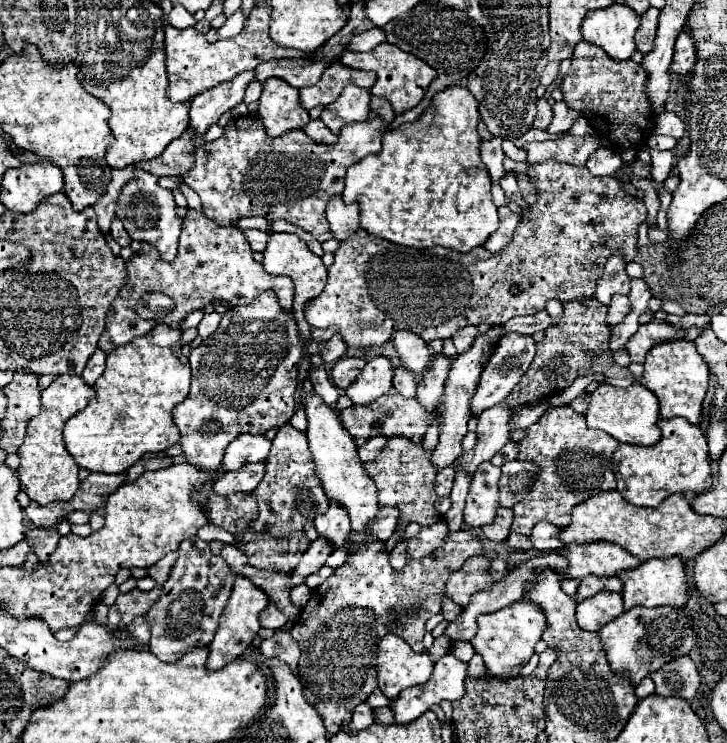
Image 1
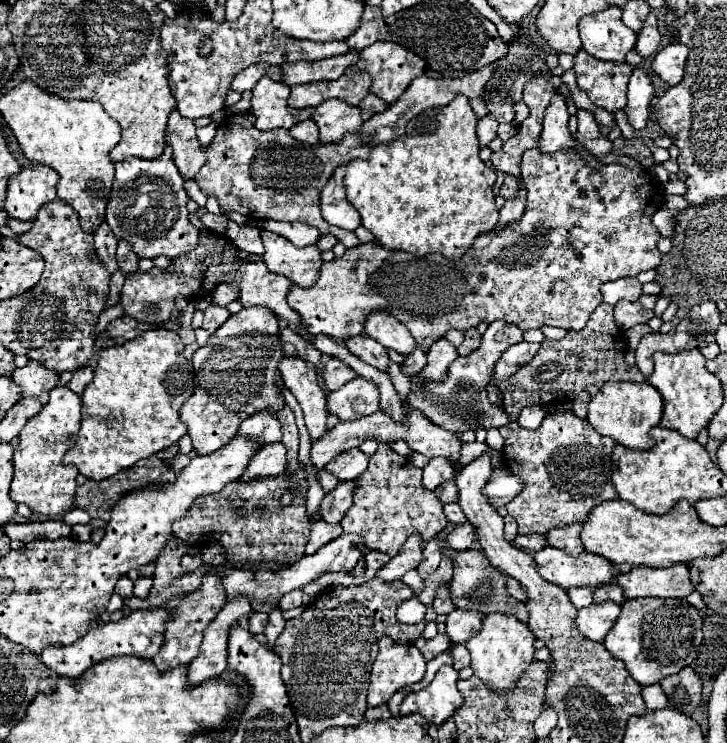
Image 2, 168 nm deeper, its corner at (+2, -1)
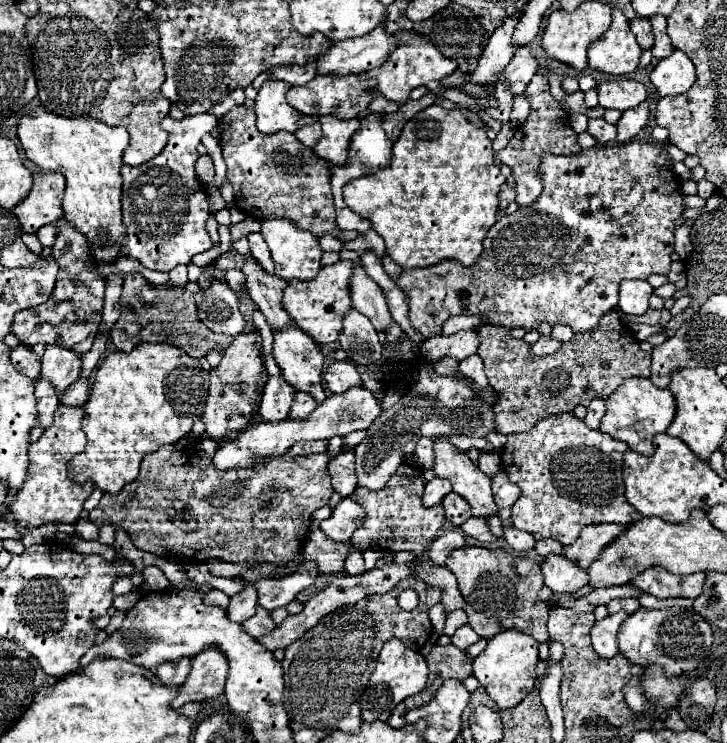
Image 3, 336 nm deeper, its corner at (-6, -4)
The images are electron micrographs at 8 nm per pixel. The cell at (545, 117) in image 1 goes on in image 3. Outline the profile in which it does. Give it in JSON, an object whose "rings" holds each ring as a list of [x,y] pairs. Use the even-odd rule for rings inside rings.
{"rings":[[[535,75],[535,79],[529,83],[525,97],[531,105],[531,113],[527,117],[527,121],[517,127],[515,135],[511,137],[511,141],[507,143],[507,147],[503,151],[497,153],[497,159],[505,165],[511,167],[513,177],[517,181],[517,205],[519,207],[527,207],[531,205],[543,191],[543,181],[539,179],[539,159],[543,153],[555,153],[555,155],[567,155],[567,153],[579,153],[581,147],[577,145],[577,133],[569,127],[569,117],[565,113],[565,109],[553,99],[553,95],[549,93],[549,83],[543,75]]]}

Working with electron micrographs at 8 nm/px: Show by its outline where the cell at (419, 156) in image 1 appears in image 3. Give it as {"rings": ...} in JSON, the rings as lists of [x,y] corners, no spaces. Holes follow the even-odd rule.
{"rings":[[[431,105],[409,119],[393,145],[391,165],[375,171],[373,175],[363,175],[349,181],[343,187],[345,203],[363,219],[373,223],[373,229],[383,237],[387,255],[403,269],[431,267],[445,259],[455,259],[461,265],[471,265],[477,261],[483,239],[489,227],[497,221],[499,207],[499,187],[505,177],[495,165],[495,155],[491,151],[491,139],[485,129],[475,127],[463,115],[463,111],[447,111],[439,105]]]}

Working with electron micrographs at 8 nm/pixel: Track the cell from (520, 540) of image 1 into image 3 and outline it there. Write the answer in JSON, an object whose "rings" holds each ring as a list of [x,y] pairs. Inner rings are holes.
{"rings":[[[543,539],[543,541],[537,541],[535,545],[535,551],[541,555],[541,557],[547,557],[547,555],[559,555],[563,551],[563,545],[553,541],[553,539]]]}

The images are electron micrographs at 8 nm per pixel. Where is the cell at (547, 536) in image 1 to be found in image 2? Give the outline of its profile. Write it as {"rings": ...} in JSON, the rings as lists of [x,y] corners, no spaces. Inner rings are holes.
{"rings":[[[573,524],[569,528],[553,528],[545,534],[545,538],[547,538],[547,544],[565,550],[571,556],[577,556],[585,550],[579,538],[579,532],[581,532],[581,524]]]}

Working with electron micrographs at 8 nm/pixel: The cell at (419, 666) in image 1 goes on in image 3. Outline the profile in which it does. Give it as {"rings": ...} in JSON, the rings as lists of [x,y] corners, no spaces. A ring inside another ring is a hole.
{"rings":[[[399,639],[387,641],[377,657],[377,667],[367,683],[367,689],[361,695],[361,719],[365,723],[371,723],[371,721],[385,723],[397,703],[405,701],[409,695],[415,695],[425,689],[427,675],[429,675],[429,669],[427,669],[425,657],[421,653],[405,647]]]}

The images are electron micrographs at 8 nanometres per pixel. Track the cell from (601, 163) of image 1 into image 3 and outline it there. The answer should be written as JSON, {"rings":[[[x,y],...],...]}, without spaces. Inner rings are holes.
{"rings":[[[589,119],[589,129],[587,129],[601,145],[613,143],[615,141],[615,125],[607,123],[605,119]]]}

